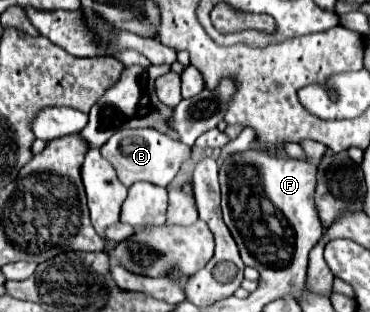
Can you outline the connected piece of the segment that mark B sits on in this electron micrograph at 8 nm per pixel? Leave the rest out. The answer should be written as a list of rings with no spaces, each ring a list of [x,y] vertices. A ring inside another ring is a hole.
[[[123,129],[117,131],[101,147],[101,155],[113,165],[119,181],[125,187],[131,187],[137,181],[167,187],[177,175],[181,163],[191,155],[191,147],[183,145],[181,141],[173,141],[171,137],[165,137],[165,133],[159,133],[157,129]]]

